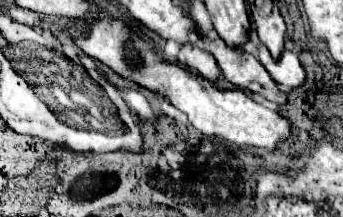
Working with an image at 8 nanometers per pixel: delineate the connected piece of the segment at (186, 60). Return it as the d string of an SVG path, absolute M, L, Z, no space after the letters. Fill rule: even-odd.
M185 43L179 49L177 61L183 63L185 67L197 71L199 75L203 75L209 81L217 81L219 79L219 67L215 63L215 59L211 59L211 55L207 55L207 51L199 49L193 43Z

